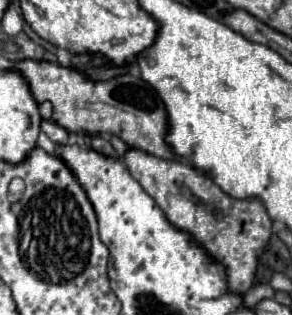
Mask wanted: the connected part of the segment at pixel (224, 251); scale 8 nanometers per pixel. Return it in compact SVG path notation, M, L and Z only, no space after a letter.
M129 148L123 162L143 190L161 206L169 222L187 230L207 252L227 268L229 290L245 294L255 280L259 256L267 250L273 220L259 198L237 200L225 194L207 174L181 160L163 160L139 148Z

